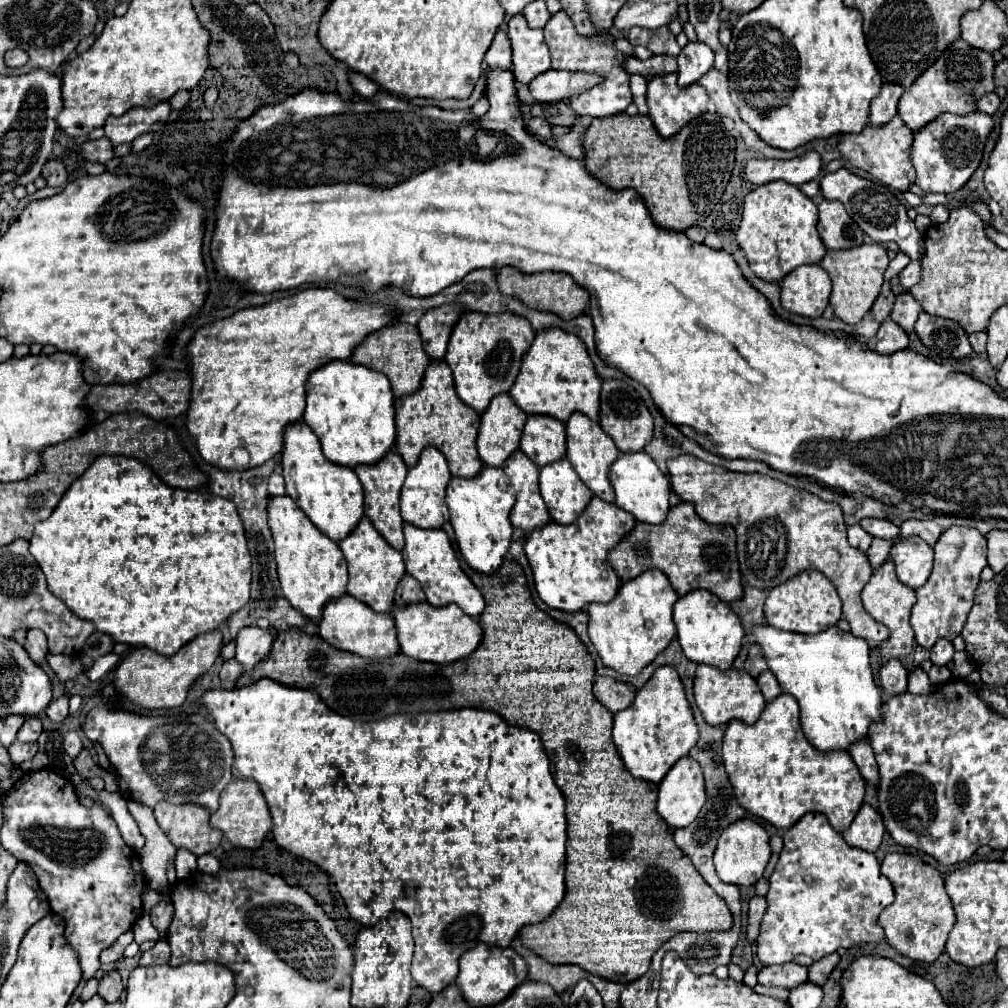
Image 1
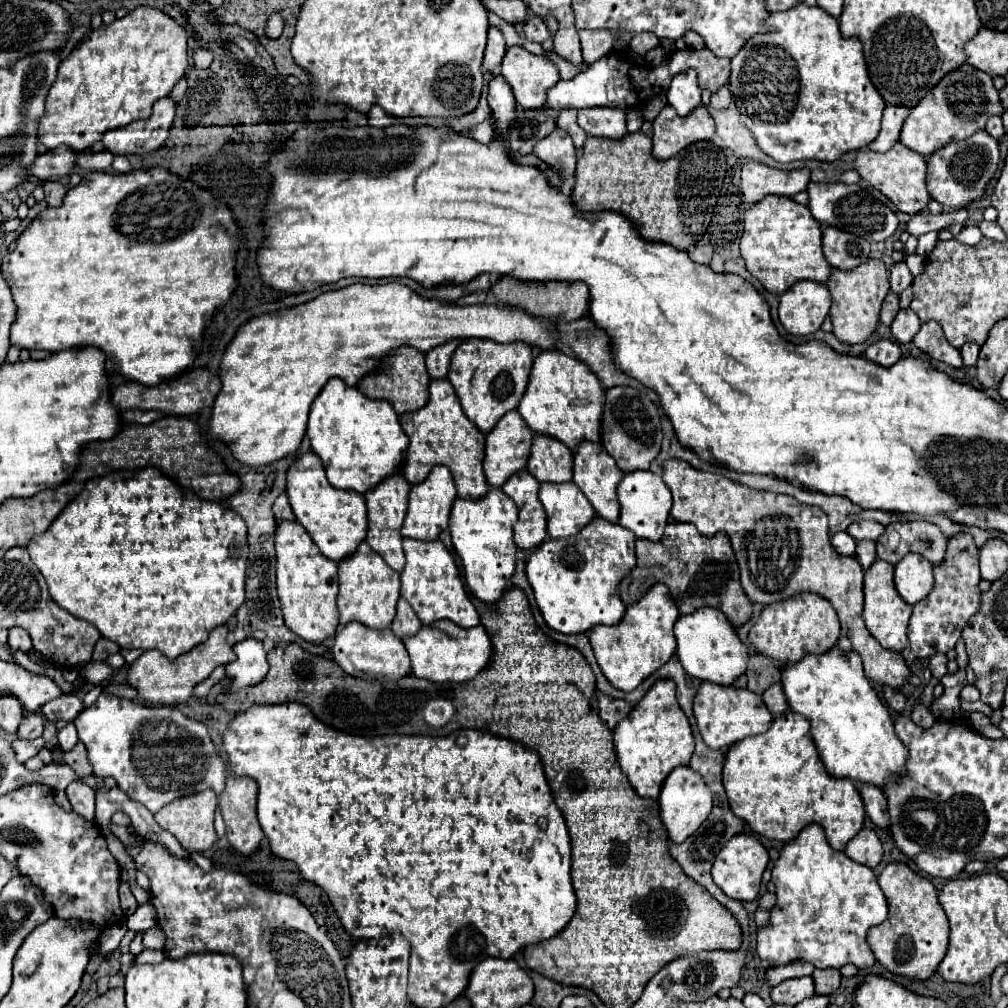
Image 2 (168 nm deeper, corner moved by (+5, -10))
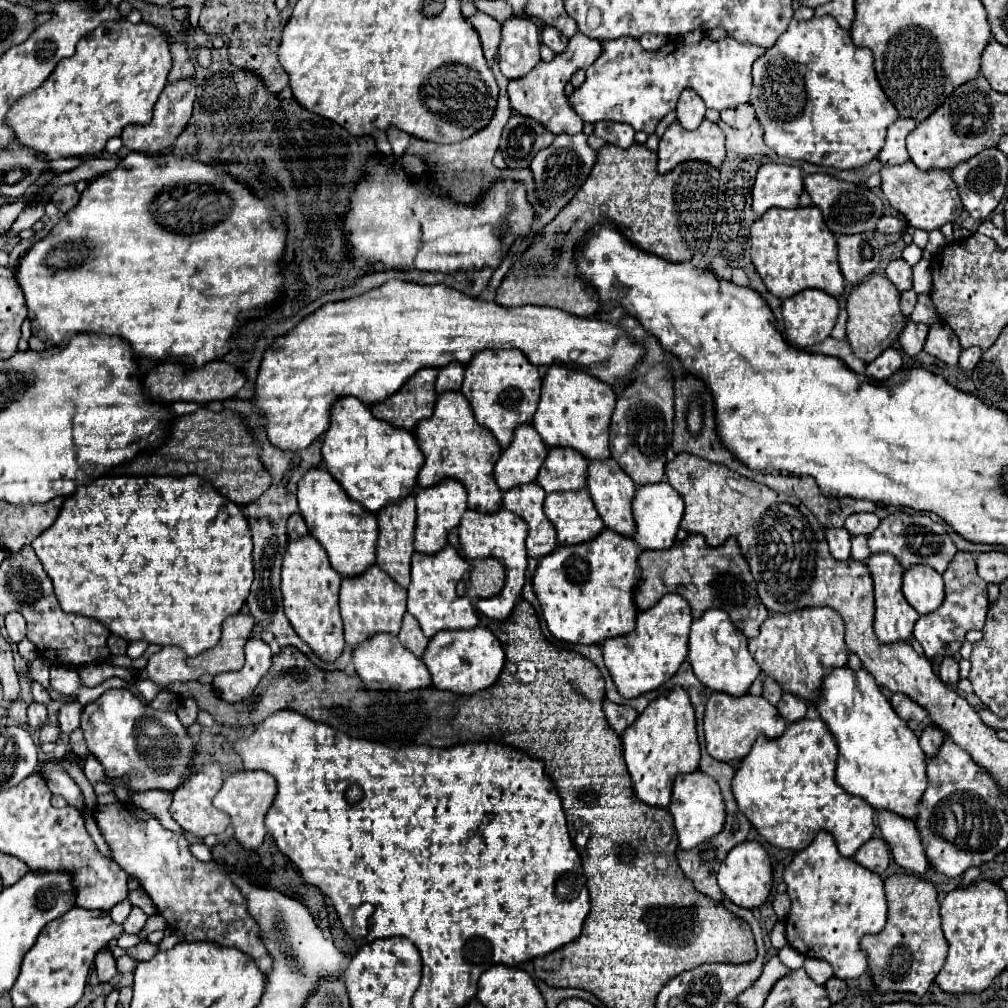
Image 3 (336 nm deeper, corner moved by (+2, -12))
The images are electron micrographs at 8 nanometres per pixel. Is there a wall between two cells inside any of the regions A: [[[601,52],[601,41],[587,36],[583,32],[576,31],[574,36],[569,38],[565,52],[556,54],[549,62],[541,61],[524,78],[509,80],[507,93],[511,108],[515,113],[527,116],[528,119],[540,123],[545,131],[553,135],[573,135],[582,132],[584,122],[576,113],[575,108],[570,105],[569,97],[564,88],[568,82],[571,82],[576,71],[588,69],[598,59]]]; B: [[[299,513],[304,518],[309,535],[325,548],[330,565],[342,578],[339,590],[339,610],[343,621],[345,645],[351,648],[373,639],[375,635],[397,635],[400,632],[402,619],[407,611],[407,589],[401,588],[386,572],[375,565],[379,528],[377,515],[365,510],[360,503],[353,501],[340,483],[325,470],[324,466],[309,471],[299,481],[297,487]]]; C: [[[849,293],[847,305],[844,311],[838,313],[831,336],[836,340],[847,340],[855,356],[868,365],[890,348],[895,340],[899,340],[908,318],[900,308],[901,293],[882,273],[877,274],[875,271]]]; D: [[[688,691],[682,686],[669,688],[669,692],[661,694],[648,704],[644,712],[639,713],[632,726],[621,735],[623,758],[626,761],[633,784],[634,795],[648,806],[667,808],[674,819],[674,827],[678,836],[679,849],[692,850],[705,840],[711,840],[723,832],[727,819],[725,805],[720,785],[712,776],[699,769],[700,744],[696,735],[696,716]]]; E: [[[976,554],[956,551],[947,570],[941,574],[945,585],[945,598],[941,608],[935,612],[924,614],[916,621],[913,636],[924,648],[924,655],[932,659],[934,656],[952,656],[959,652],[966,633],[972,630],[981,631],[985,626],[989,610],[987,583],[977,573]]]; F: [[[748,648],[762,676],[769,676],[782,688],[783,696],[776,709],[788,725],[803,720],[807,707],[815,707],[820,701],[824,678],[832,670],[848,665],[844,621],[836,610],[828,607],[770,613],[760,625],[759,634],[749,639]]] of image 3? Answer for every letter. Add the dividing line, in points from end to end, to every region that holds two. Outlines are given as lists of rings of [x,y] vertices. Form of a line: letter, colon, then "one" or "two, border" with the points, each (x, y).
A: one
B: two, border (374, 565), (371, 565), (360, 574), (342, 579)
C: two, border (843, 311), (847, 314), (845, 325), (847, 339)
D: two, border (698, 769), (680, 773), (675, 778), (667, 807)
E: one
F: two, border (783, 693), (789, 692), (796, 695), (807, 706)

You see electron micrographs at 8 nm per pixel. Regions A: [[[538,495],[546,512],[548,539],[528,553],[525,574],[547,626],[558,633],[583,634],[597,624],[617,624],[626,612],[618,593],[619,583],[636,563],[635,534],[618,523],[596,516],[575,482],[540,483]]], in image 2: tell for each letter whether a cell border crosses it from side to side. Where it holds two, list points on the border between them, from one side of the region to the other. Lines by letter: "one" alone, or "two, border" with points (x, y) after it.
A: two, border (595, 516), (574, 535), (548, 537)

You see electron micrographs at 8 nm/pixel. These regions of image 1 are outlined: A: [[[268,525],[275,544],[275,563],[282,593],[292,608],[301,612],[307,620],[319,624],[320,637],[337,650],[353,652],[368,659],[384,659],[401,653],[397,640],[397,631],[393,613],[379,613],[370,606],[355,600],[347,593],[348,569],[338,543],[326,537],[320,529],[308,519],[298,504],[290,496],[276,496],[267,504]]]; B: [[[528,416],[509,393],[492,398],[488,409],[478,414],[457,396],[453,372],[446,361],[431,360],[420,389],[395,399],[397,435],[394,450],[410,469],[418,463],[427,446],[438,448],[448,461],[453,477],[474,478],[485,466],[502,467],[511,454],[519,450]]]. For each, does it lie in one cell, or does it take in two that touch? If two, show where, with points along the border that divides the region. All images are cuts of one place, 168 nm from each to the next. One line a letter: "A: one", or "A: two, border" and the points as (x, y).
A: two, border (347, 593), (332, 599), (323, 608), (318, 623)
B: two, border (481, 415), (478, 421), (476, 451), (485, 465)

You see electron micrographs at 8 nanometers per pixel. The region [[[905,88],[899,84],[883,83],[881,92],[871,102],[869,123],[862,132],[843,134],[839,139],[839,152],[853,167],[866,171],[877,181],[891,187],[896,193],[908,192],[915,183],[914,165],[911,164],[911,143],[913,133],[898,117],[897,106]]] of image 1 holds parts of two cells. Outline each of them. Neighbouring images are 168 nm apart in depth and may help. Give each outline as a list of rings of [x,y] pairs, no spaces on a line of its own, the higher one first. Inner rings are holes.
[[[883,83],[881,92],[871,102],[871,114],[869,123],[871,126],[882,126],[888,124],[897,115],[898,102],[905,88],[899,84]]]
[[[896,115],[886,125],[877,127],[868,123],[862,132],[841,135],[838,149],[841,157],[853,167],[870,173],[877,181],[899,194],[908,192],[908,188],[915,183],[914,165],[911,164],[911,143],[913,133]]]

